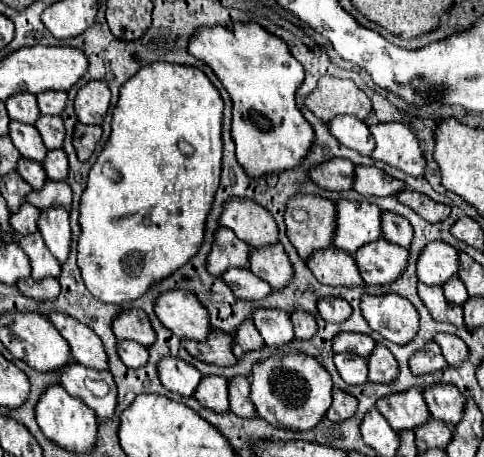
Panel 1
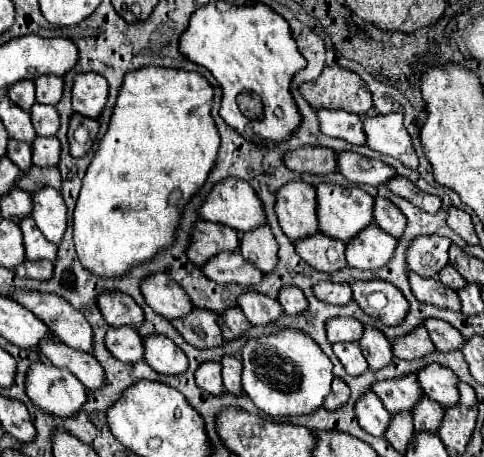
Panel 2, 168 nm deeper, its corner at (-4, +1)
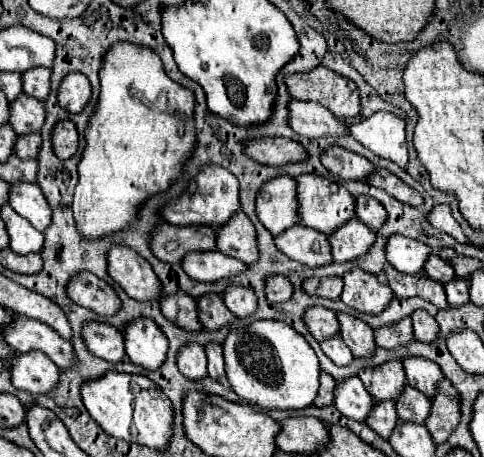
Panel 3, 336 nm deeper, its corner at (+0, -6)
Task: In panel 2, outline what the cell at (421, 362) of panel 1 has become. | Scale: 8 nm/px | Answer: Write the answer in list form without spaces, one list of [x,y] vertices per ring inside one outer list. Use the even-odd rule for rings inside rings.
[[[419,325],[417,329],[413,329],[413,333],[407,333],[405,337],[399,337],[399,339],[393,339],[391,341],[391,349],[393,349],[393,355],[395,357],[401,357],[401,359],[419,359],[431,351],[435,351],[431,339],[429,339],[429,333],[423,325]]]

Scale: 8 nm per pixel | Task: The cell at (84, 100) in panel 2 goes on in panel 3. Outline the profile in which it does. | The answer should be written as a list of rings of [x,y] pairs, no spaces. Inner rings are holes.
[[[69,74],[59,86],[59,106],[67,112],[81,112],[91,100],[91,84],[85,74]]]

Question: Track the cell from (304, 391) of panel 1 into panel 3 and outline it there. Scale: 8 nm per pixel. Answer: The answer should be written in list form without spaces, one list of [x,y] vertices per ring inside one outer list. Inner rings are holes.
[[[255,320],[245,328],[233,330],[223,344],[223,356],[225,356],[227,380],[233,388],[233,392],[251,406],[259,406],[259,408],[265,408],[265,410],[271,410],[271,408],[301,410],[301,408],[311,406],[313,400],[317,398],[319,374],[321,374],[317,354],[307,344],[307,340],[299,332],[295,332],[291,326],[287,326],[285,322]]]

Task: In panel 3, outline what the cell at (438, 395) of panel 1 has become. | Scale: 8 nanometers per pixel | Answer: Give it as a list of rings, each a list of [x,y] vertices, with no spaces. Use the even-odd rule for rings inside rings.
[[[409,358],[403,362],[407,384],[423,392],[427,398],[433,398],[437,394],[437,384],[443,378],[443,372],[437,364],[425,358]]]

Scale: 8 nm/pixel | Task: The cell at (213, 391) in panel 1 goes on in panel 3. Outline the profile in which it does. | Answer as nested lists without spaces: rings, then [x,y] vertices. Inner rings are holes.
[[[189,344],[181,348],[177,366],[183,376],[189,380],[203,380],[207,378],[207,360],[205,360],[205,350],[199,344]]]

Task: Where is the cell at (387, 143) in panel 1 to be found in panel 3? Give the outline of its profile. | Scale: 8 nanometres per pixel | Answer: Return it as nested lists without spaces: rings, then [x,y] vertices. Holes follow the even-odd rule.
[[[375,112],[373,116],[351,124],[349,132],[373,154],[393,160],[401,168],[407,168],[407,142],[403,118],[391,112]]]

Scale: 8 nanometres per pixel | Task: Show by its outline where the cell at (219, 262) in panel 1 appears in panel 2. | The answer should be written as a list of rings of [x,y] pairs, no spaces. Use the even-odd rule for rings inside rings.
[[[197,221],[193,225],[191,241],[185,249],[185,255],[189,257],[189,261],[201,267],[205,261],[209,261],[209,257],[221,251],[239,251],[237,231],[227,229],[227,225]]]

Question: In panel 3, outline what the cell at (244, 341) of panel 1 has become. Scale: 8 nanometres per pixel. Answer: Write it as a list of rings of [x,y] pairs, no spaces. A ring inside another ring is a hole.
[[[217,294],[201,296],[197,300],[197,308],[199,308],[201,322],[205,324],[205,330],[209,330],[209,332],[219,330],[235,320],[235,316],[225,308],[221,296],[217,296]]]

